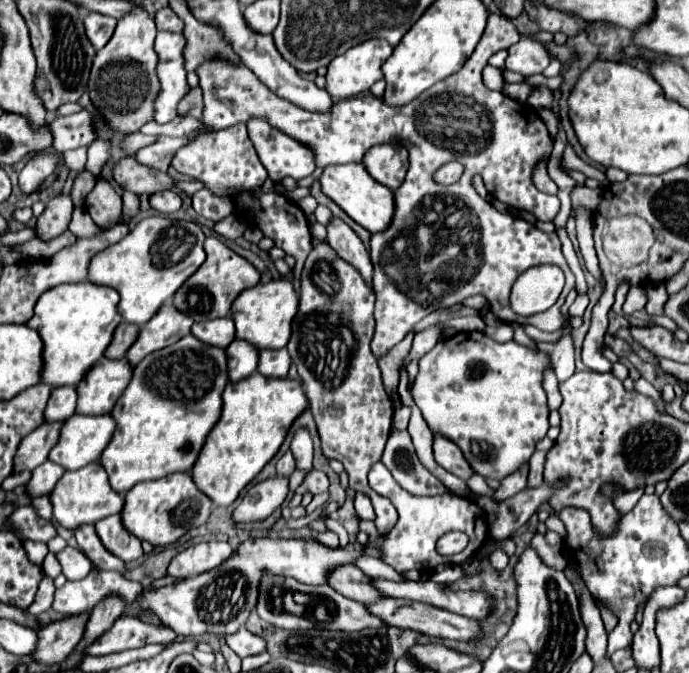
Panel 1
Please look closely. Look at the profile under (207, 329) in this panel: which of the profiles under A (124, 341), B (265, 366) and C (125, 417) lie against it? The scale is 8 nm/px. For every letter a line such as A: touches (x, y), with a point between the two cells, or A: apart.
A: apart
B: apart
C: touches (206, 342)

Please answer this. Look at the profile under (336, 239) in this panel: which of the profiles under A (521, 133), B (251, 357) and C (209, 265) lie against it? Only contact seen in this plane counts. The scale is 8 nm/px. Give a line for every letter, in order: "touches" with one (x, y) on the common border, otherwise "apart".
A: touches (372, 267)
B: apart
C: apart

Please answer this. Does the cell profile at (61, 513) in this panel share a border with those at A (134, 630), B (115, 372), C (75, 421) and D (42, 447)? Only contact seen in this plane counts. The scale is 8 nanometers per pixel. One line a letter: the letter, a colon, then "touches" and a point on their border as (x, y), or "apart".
A: apart
B: apart
C: touches (82, 466)
D: apart

